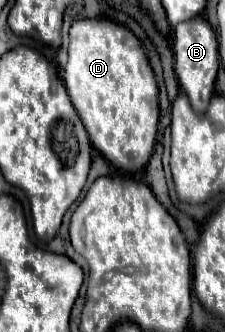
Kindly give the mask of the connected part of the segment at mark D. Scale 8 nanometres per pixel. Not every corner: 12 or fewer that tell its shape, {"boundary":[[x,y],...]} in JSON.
{"boundary":[[116,21],[70,25],[62,79],[114,167],[152,155],[158,85]]}

